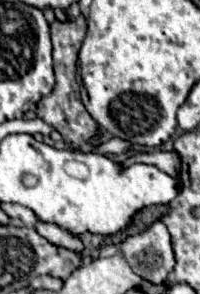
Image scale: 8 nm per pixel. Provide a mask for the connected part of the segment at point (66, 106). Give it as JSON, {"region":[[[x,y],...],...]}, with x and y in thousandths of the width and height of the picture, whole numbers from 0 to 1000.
{"region":[[[400,54],[380,75],[270,75],[250,88],[260,116],[260,156],[270,156],[270,245],[280,245],[280,293],[210,354],[190,354],[180,388],[190,401],[230,408],[260,422],[320,469],[320,483],[350,483],[360,503],[420,497],[470,456],[480,456],[480,415],[460,395],[430,381],[410,340],[400,340],[400,286],[380,272],[380,204],[390,204],[390,170],[410,156],[410,136],[430,122],[430,68]]]}

